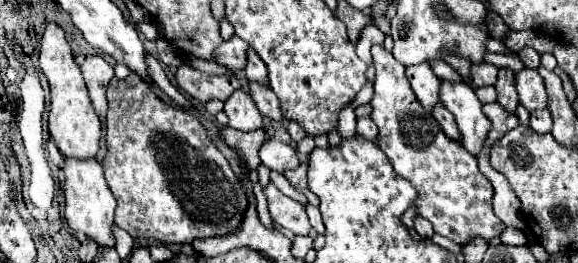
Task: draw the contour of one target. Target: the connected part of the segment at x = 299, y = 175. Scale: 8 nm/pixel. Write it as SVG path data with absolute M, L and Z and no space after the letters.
M301 163L297 169L293 169L293 171L285 171L283 173L285 177L287 177L287 181L297 189L297 191L301 191L305 197L307 197L307 201L309 201L309 205L319 205L319 201L317 201L317 195L313 195L311 191L309 191L309 187L307 187L307 165L305 163Z

